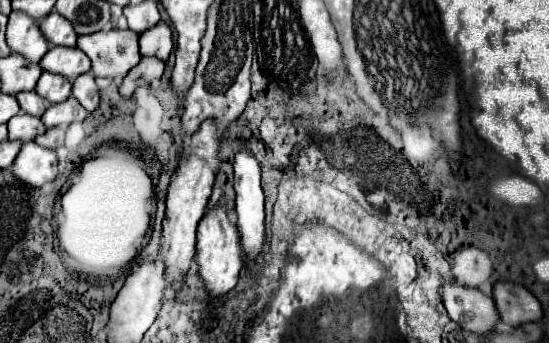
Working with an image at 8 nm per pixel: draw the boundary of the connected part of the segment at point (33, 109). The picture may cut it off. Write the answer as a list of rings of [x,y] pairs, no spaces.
[[[28,90],[28,92],[22,92],[16,96],[20,108],[26,112],[26,114],[32,114],[32,116],[42,116],[44,110],[46,110],[46,100],[42,96],[36,94],[36,90]]]

